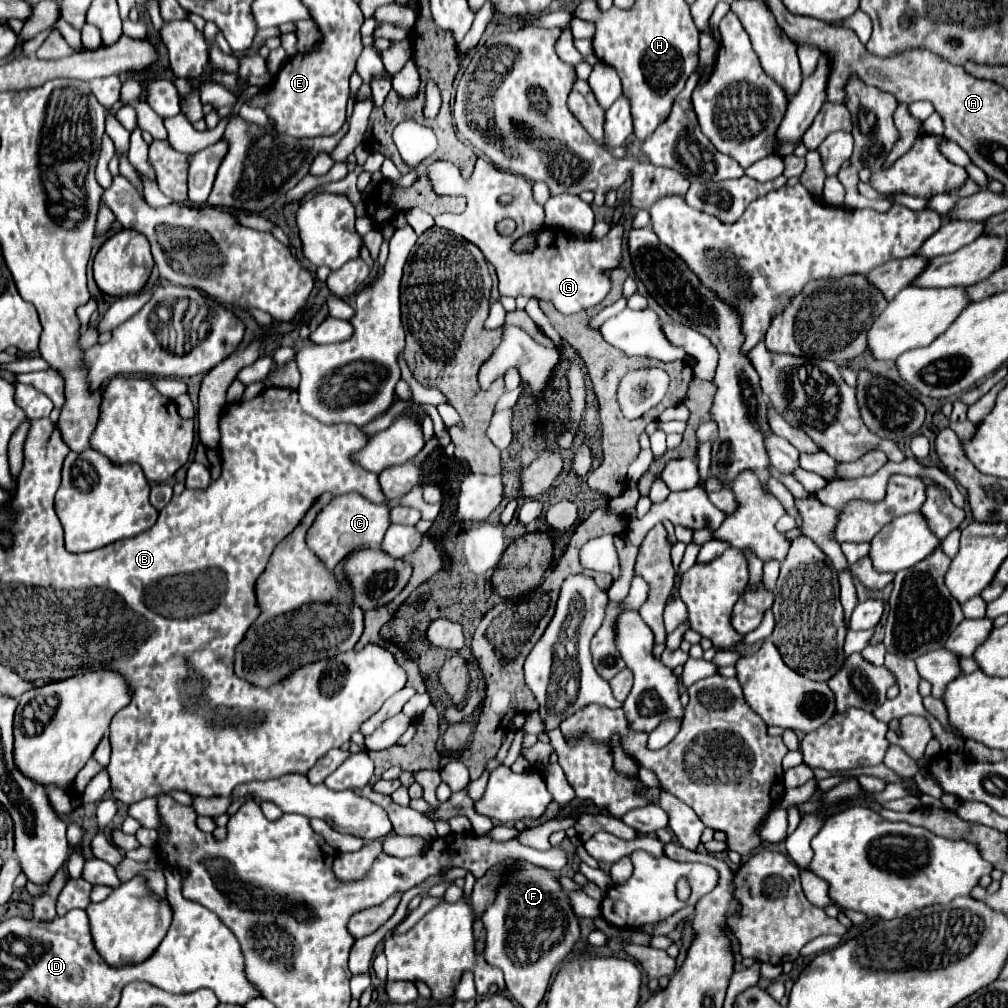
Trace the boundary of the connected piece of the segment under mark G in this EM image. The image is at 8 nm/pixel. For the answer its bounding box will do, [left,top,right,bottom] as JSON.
[426,158,622,314]

